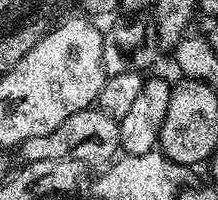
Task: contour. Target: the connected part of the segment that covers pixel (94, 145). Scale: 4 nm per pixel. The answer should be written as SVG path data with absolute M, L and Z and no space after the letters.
M93 105L66 117L54 133L42 133L42 137L30 137L20 144L18 154L24 163L30 161L74 161L85 168L104 169L117 158L120 151L120 124L99 106Z

